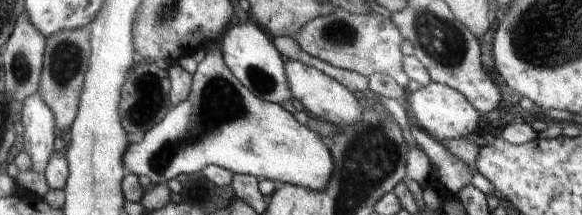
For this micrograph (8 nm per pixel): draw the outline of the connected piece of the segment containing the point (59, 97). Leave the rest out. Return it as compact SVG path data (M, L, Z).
M89 27L62 31L60 34L52 35L49 38L40 91L46 104L54 111L57 133L60 137L63 133L72 131L76 119L79 118L81 96L89 71L91 52L91 29Z

